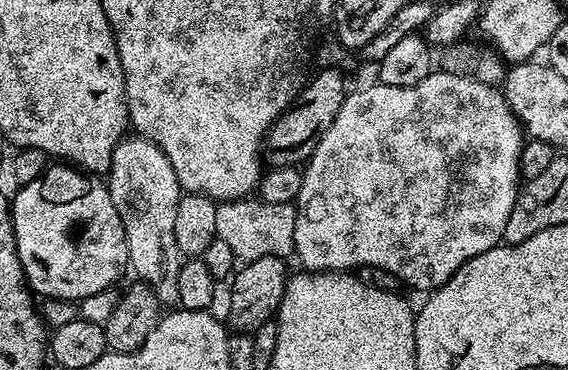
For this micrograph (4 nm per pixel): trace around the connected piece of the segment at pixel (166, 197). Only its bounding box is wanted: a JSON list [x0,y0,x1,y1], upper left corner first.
[107,137,183,305]

